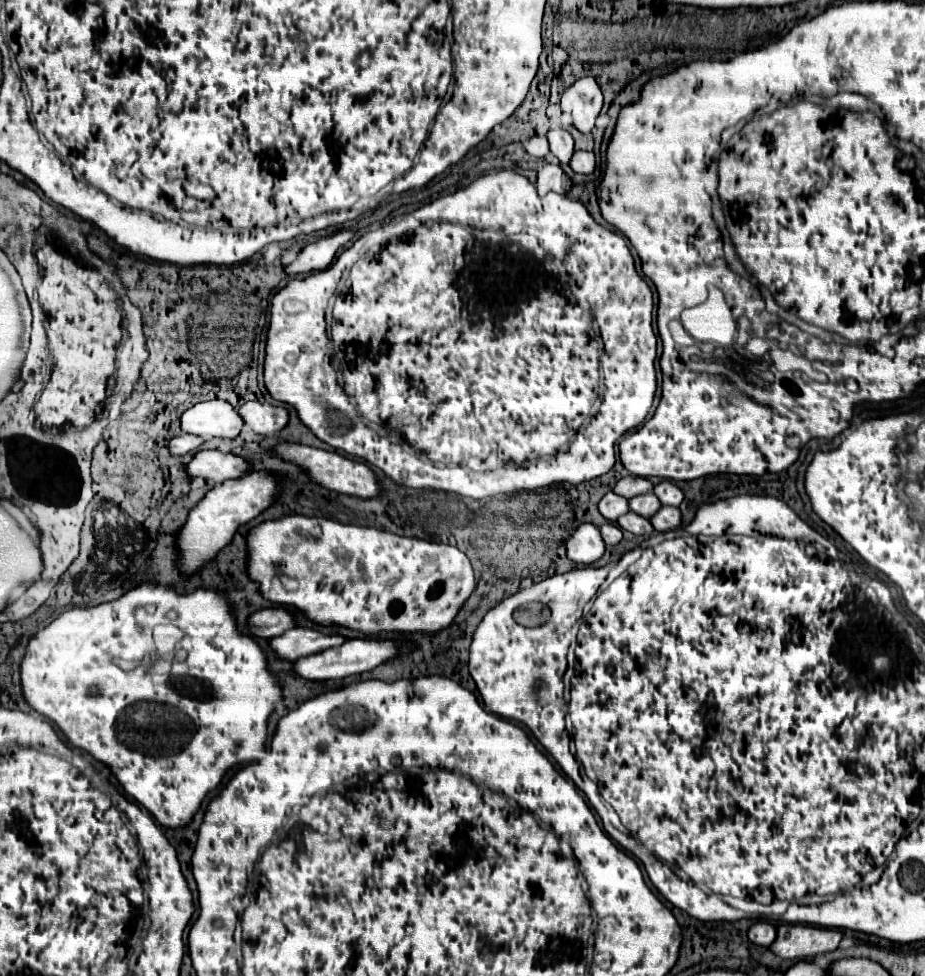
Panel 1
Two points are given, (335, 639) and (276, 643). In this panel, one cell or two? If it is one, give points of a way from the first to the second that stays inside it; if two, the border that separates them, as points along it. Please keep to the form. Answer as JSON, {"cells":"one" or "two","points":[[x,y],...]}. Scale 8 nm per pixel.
{"cells":"one","points":[[289,646]]}

